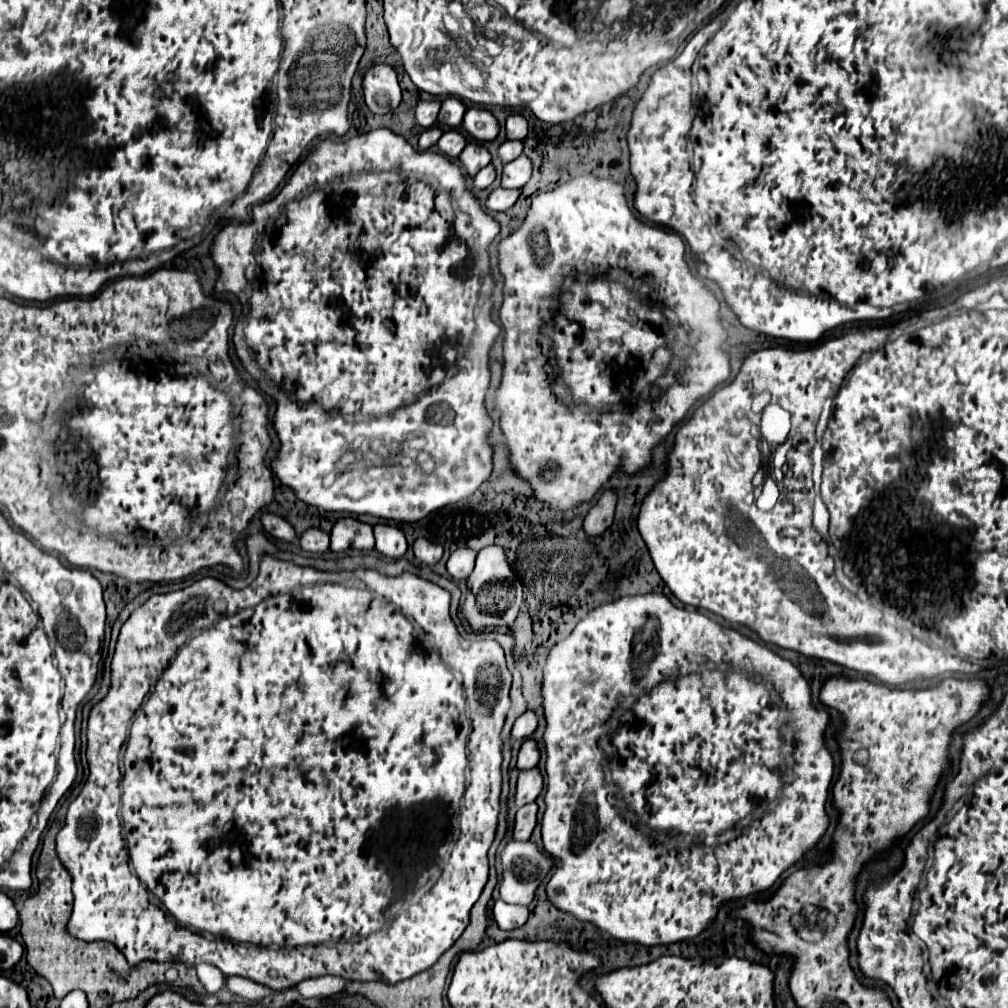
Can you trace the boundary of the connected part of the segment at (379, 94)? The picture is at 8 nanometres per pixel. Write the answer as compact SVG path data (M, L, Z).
M387 63L373 65L363 77L363 93L365 103L373 113L385 115L393 111L401 103L401 89L393 67Z

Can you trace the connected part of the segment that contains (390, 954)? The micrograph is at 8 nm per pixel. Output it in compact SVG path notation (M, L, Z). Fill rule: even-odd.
M265 553L265 555L263 555L263 557L261 557L261 563L259 563L259 575L257 575L257 579L255 579L255 581L253 581L253 585L249 585L249 587L245 587L245 589L241 589L241 591L237 591L237 589L231 589L231 587L227 587L227 585L225 585L225 583L223 583L223 581L219 581L219 579L213 579L213 577L205 577L205 579L201 579L201 581L197 581L197 583L193 583L193 585L191 585L191 587L185 587L185 589L181 589L181 591L173 591L173 593L167 593L167 595L153 595L153 597L149 597L149 599L147 599L147 601L145 601L145 603L143 603L143 605L141 605L141 607L137 607L137 609L135 609L135 611L133 611L133 613L131 613L131 617L129 617L129 619L127 619L127 621L125 621L125 623L123 623L123 627L121 627L121 635L119 635L119 641L117 641L117 647L115 647L115 655L113 655L113 661L111 661L111 663L113 663L113 665L111 665L111 687L109 687L109 693L107 693L107 697L105 697L105 699L101 699L101 701L99 701L99 703L97 703L97 705L93 705L93 709L91 709L91 713L89 713L89 723L87 723L87 761L89 761L89 777L87 777L87 783L85 783L85 785L83 785L83 791L81 791L81 793L79 793L79 797L77 797L77 799L75 799L75 801L73 801L73 803L71 803L71 805L69 805L69 811L67 811L67 819L65 819L65 825L63 825L63 829L61 829L61 831L59 831L59 835L57 835L57 855L59 855L59 861L61 861L61 863L63 863L63 867L65 867L65 869L67 869L67 871L69 871L69 875L71 875L71 881L73 881L73 885L71 885L71 887L73 887L73 895L75 895L75 903L73 903L73 913L71 913L71 919L69 919L69 925L67 925L67 929L69 929L69 933L71 933L71 935L73 935L73 937L77 937L77 939L81 939L81 941L101 941L101 939L103 939L103 941L111 941L111 943L113 943L113 945L115 945L115 947L117 947L117 949L119 949L119 951L121 951L121 953L123 953L123 955L125 955L125 959L127 959L127 963L129 963L129 965L131 965L131 967L137 967L137 965L141 965L141 963L143 963L143 961L157 961L157 963L165 963L165 961L171 961L171 963L183 963L183 965L189 965L189 967L197 967L197 965L199 965L199 963L209 963L209 965L213 965L213 967L217 967L217 969L219 969L219 971L221 971L221 973L225 973L225 975L241 975L241 977L247 977L247 979L251 979L251 981L255 981L255 983L261 983L261 985L267 985L267 987L271 987L271 989L277 989L277 991L281 991L281 989L291 989L291 987L295 987L295 985L297 985L297 983L301 983L301 981L303 981L303 979L309 979L309 977L323 977L323 975L335 975L335 977L343 977L343 979L345 979L345 981L383 981L383 983L387 983L387 985L395 985L395 983L399 983L399 981L405 981L405 979L409 979L409 977L413 977L413 975L417 975L417 973L421 973L421 971L425 971L425 969L429 969L429 967L431 967L431 965L433 965L433 963L435 963L435 961L437 961L437 959L439 959L439 957L441 957L441 955L443 955L443 953L445 953L445 951L447 951L447 949L449 949L449 947L451 947L451 945L453 945L453 943L455 943L455 941L457 941L457 939L459 939L459 937L461 937L461 933L463 933L463 931L465 931L465 927L467 927L467 923L469 923L469 911L471 911L471 907L473 907L473 905L475 905L475 901L477 901L477 899L479 899L479 895L481 895L481 891L483 891L483 887L485 887L485 883L487 883L487 881L489 881L489 859L487 859L487 851L489 851L489 845L491 845L491 843L493 843L493 839L495 839L495 831L497 831L497 817L499 817L499 799L501 799L501 763L503 763L503 755L501 755L501 745L503 745L503 741L501 741L501 729L503 729L503 723L505 723L505 717L507 717L507 711L509 711L509 707L511 707L511 699L509 699L509 689L511 689L511 673L509 673L509 669L507 669L507 665L505 665L505 655L503 655L503 647L499 647L499 643L495 643L495 641L491 641L491 639L485 639L485 641L467 641L467 639L463 639L463 637L461 637L461 635L459 635L459 631L457 631L457 627L455 627L455 623L453 623L453 619L451 619L451 615L449 615L449 607L451 607L451 595L449 595L449 591L445 591L445 589L443 589L443 587L439 587L439 585L435 585L435 583L431 583L431 581L427 581L427 579L421 579L421 577L417 577L417 575L413 575L413 573L401 573L401 575L397 575L397 577L389 577L389 575L381 575L381 573L379 573L379 571L375 571L375 569L359 569L359 573L357 573L357 569L355 569L355 571L341 571L341 573L329 573L329 571L319 571L319 569L313 569L313 567L299 567L299 565L295 565L295 563L293 563L293 561L281 561L281 559L275 559L275 557L271 557L271 555L267 555L267 553ZM349 577L355 577L355 579L359 579L359 581L361 581L361 583L365 583L365 585L367 585L367 587L369 587L369 589L371 589L371 591L367 591L367 587L359 587L359 583L347 583L347 581L349 581ZM217 601L223 601L223 603L225 603L225 611L223 611L223 613L221 613L221 611L219 611L219 613L217 613L217 611L215 611L215 603L217 603ZM345 653L347 653L347 655L349 655L349 659L351 659L351 665L353 665L353 669L351 669L351 667L349 667L349 669L339 669L339 667L341 667L341 665L343 665L343 659L345 659ZM131 717L133 717L133 725L131 725L131 731L129 731L129 739L127 739L127 747L125 747L125 753L123 753L123 761L121 761L121 771L123 771L123 779L121 779L121 773L119 773L119 767L117 767L117 763L119 763L119 755L121 755L121 749L123 749L123 743L125 743L125 737L127 737L127 723L129 723L129 719L131 719ZM119 807L121 807L121 817L123 817L123 831L125 831L125 839L127 839L127 843L125 843L125 839L123 839L123 835L121 835L121 821L119 821L119 817L117 817L117 809L119 809ZM393 883L433 883L433 885L431 885L431 889L429 889L429 891L427 891L427 893L425 893L425 895L423 895L423 897L421 897L421 899L419 899L419 901L417 901L417 903L413 903L413 905L409 905L409 907L407 907L407 909L403 909L403 911L401 911L401 913L397 913L397 911L399 911L399 907L397 907L397 905L393 905L393 903L395 903L395 897L397 897L397 895L393 895Z

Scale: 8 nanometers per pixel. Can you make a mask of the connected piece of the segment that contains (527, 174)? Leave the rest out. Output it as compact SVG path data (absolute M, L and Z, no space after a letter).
M521 155L519 159L507 163L503 167L503 179L501 179L501 187L507 189L521 189L525 187L525 183L531 179L531 171L533 171L533 163L529 157Z

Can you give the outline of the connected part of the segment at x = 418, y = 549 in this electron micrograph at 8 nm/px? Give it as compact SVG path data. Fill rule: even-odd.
M419 537L415 543L413 543L413 553L419 561L427 563L427 565L435 565L441 555L443 555L443 547L439 547L439 543L431 543L423 537Z

